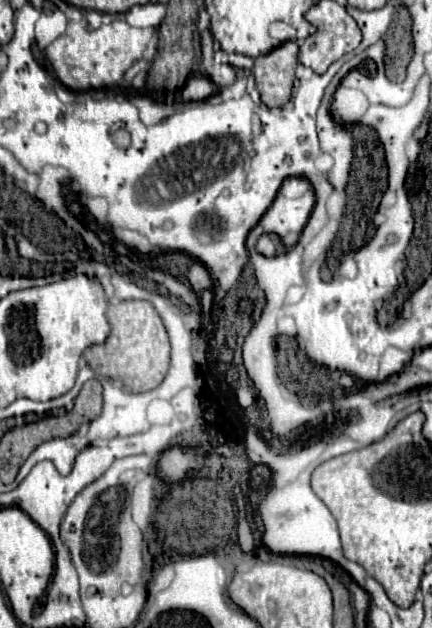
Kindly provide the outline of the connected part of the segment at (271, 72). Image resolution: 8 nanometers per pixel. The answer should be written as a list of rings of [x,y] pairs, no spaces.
[[[291,40],[283,42],[265,56],[255,58],[253,76],[263,104],[269,108],[283,106],[291,98],[299,46]]]

